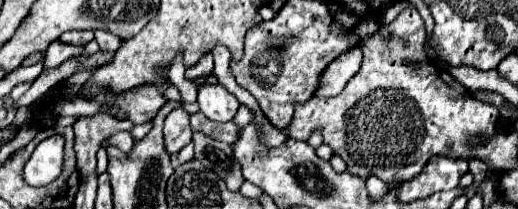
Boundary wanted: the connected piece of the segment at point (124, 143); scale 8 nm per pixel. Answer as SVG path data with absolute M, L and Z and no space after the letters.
M119 131L119 133L115 133L113 137L109 137L109 139L103 143L103 147L113 145L113 143L115 143L115 147L119 147L119 149L123 149L123 151L129 151L131 145L133 145L133 135L131 135L131 131Z

